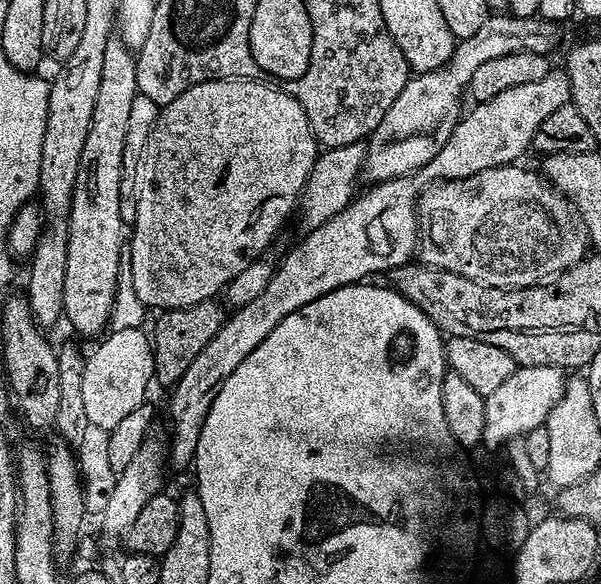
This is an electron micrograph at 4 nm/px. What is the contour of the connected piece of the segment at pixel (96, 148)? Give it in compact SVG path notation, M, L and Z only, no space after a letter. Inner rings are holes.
M113 36L106 44L106 54L102 56L102 78L98 80L98 96L94 96L90 132L86 132L86 144L82 144L82 160L78 160L78 180L74 180L74 196L68 217L70 232L62 292L63 315L69 318L75 333L80 336L103 335L114 308L119 253L126 240L126 224L118 212L122 148L126 144L126 120L130 120L130 107L137 93L136 54L124 45L119 36Z

